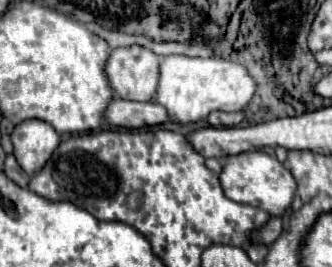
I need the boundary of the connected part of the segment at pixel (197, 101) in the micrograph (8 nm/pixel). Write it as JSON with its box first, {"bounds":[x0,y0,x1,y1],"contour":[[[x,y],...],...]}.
{"bounds":[153,55,255,125],"contour":[[[167,55],[161,59],[159,85],[153,103],[167,109],[171,121],[187,125],[207,119],[211,111],[243,111],[255,93],[255,81],[247,69],[227,59],[199,59],[185,55]]]}

